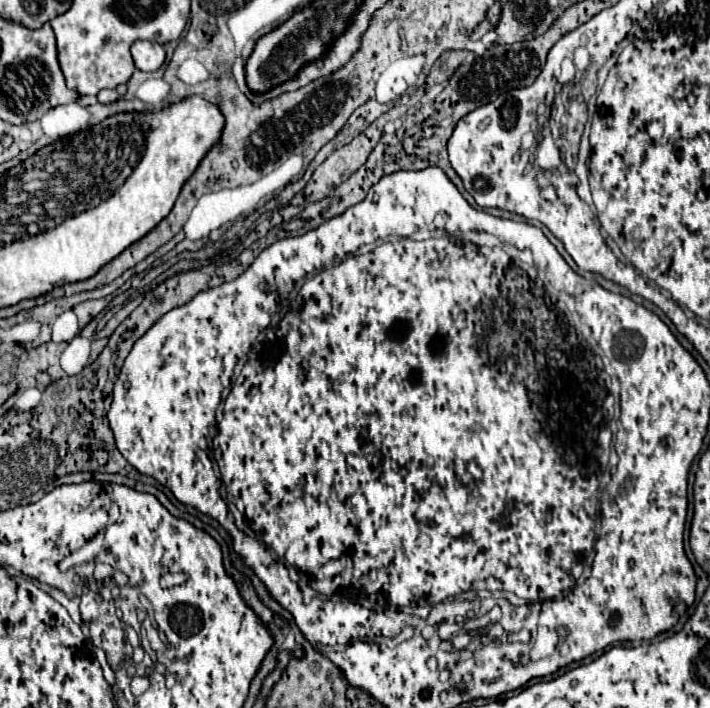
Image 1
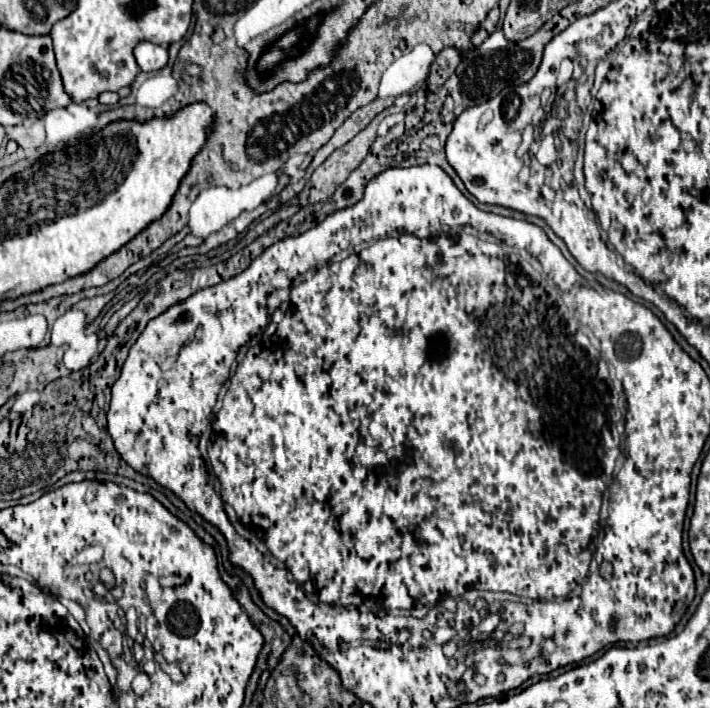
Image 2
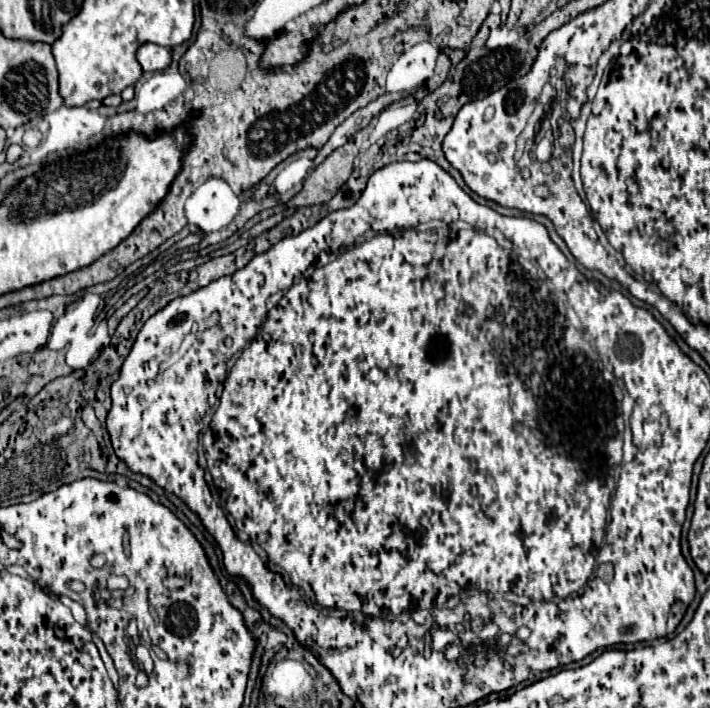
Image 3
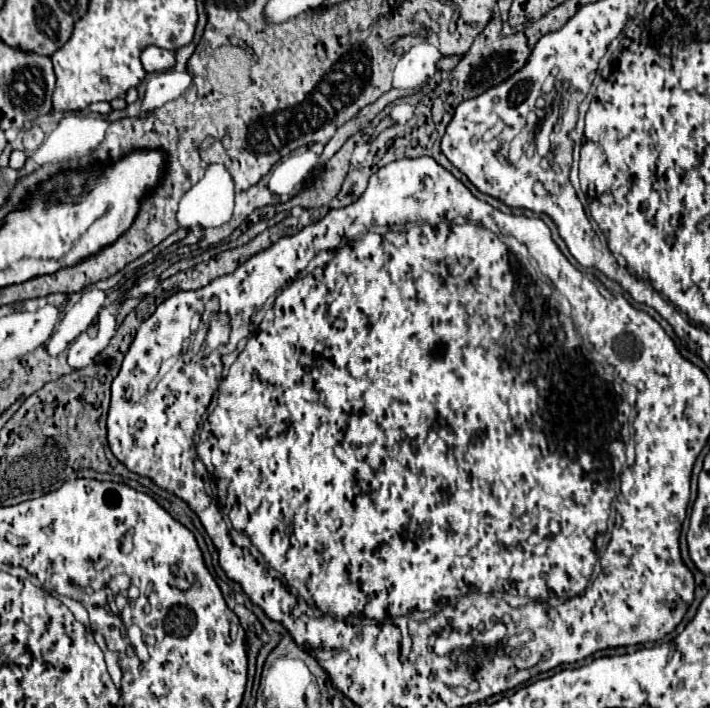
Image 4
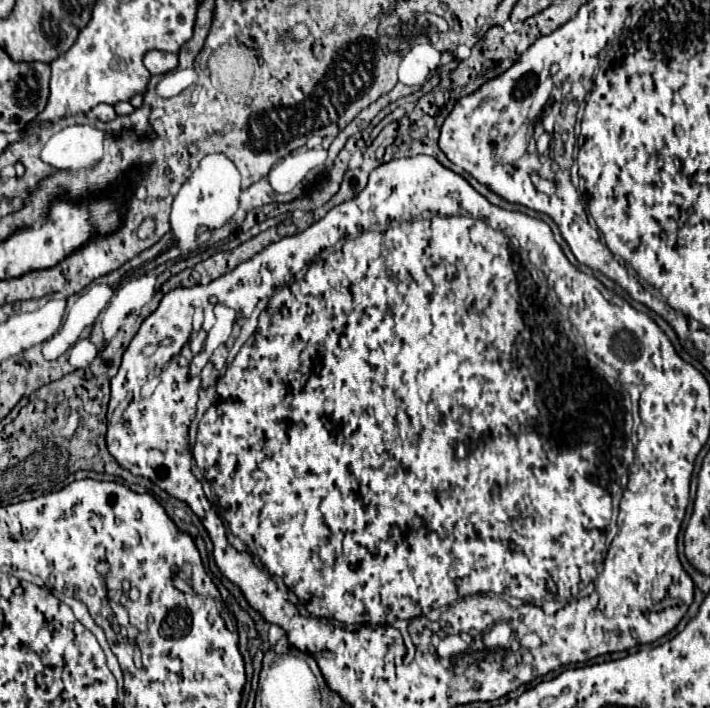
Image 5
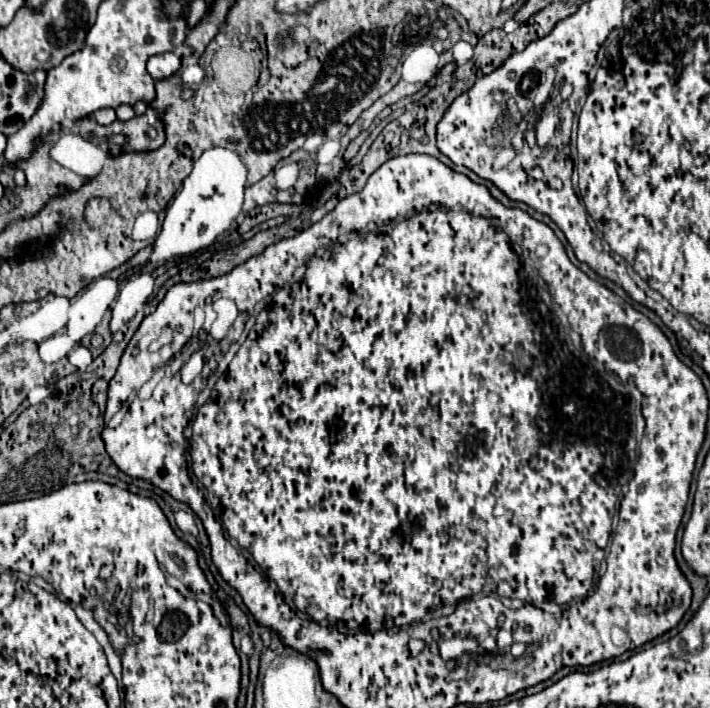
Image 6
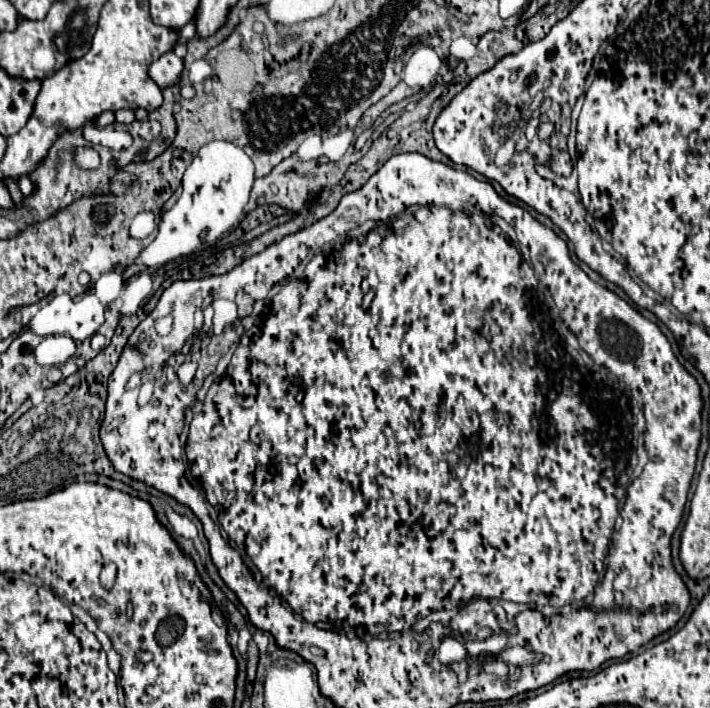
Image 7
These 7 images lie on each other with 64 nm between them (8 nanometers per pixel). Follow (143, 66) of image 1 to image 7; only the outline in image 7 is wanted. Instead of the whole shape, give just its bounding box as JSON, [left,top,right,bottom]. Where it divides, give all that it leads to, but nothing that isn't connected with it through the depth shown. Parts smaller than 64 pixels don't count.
[148,52,184,88]

